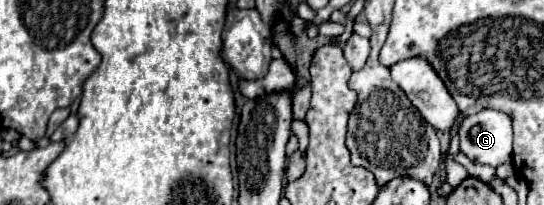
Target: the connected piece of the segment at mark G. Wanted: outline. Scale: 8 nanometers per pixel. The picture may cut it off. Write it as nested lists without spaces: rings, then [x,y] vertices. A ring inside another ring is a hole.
[[[484,109],[468,115],[458,135],[460,153],[474,163],[498,167],[512,159],[512,119],[506,113]]]

